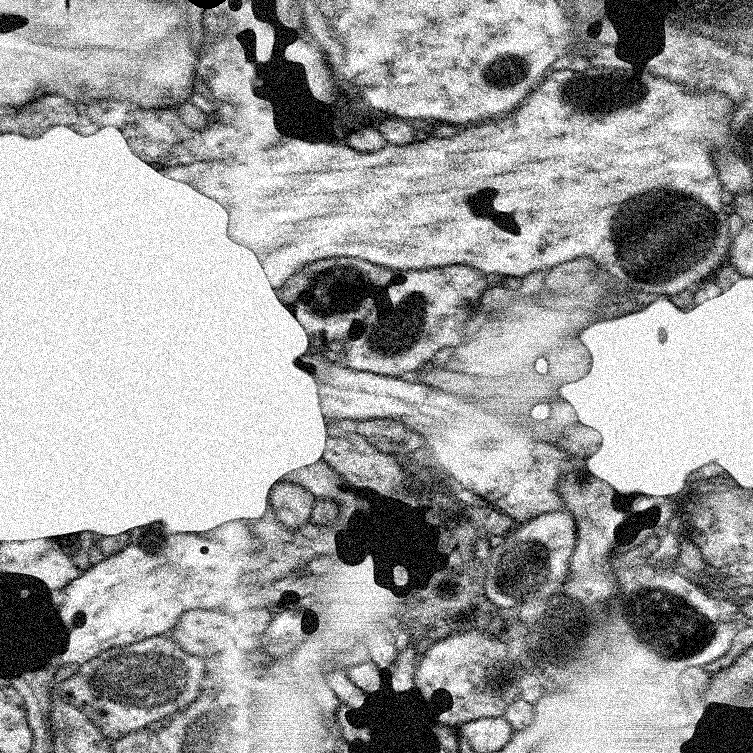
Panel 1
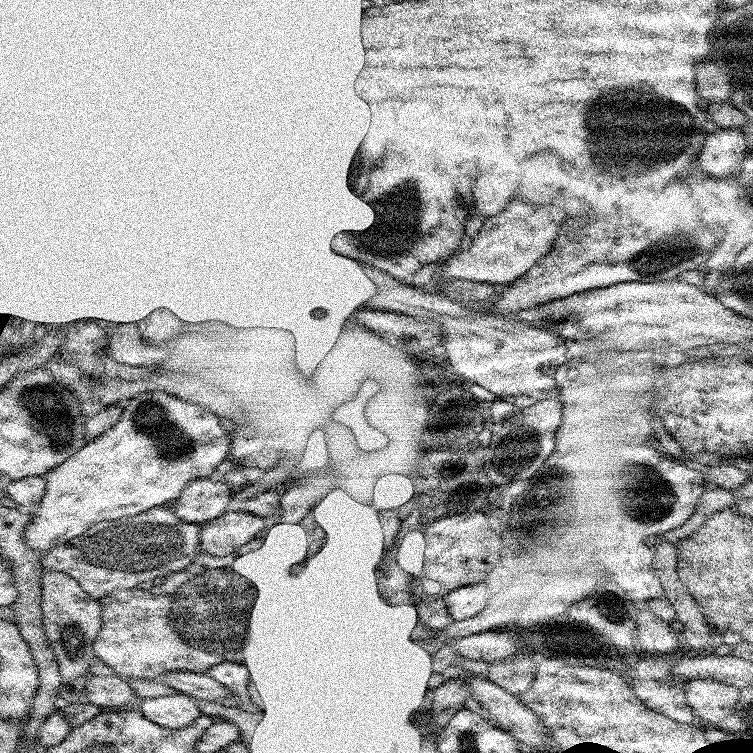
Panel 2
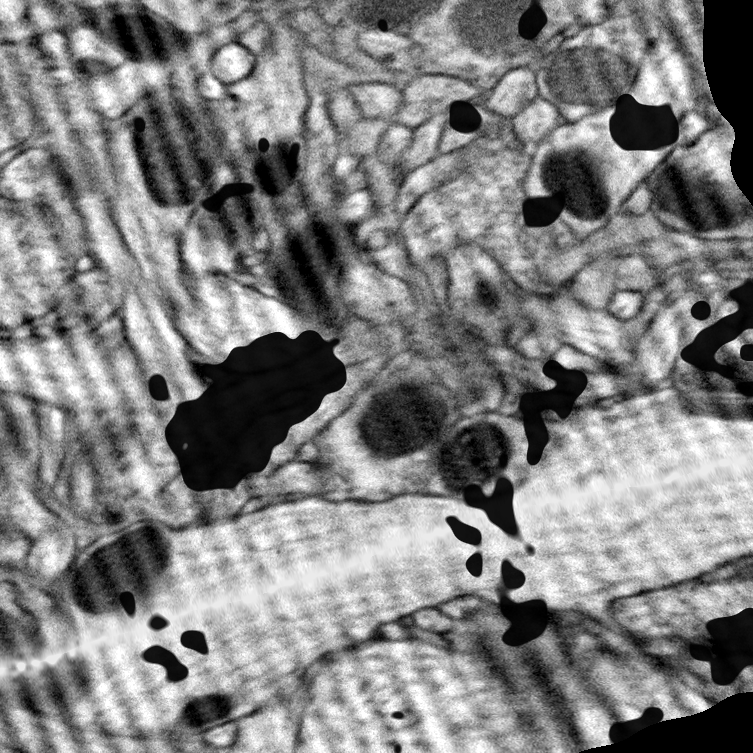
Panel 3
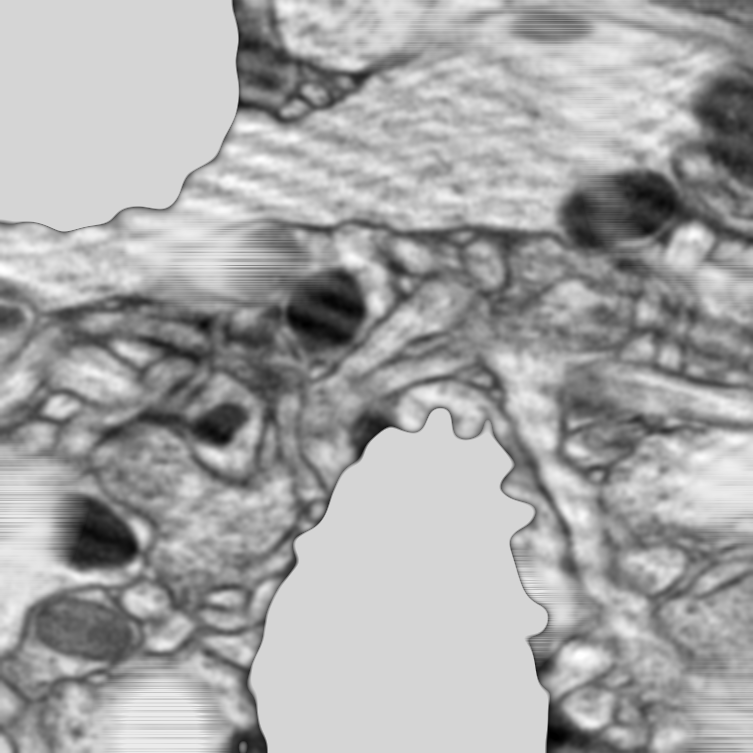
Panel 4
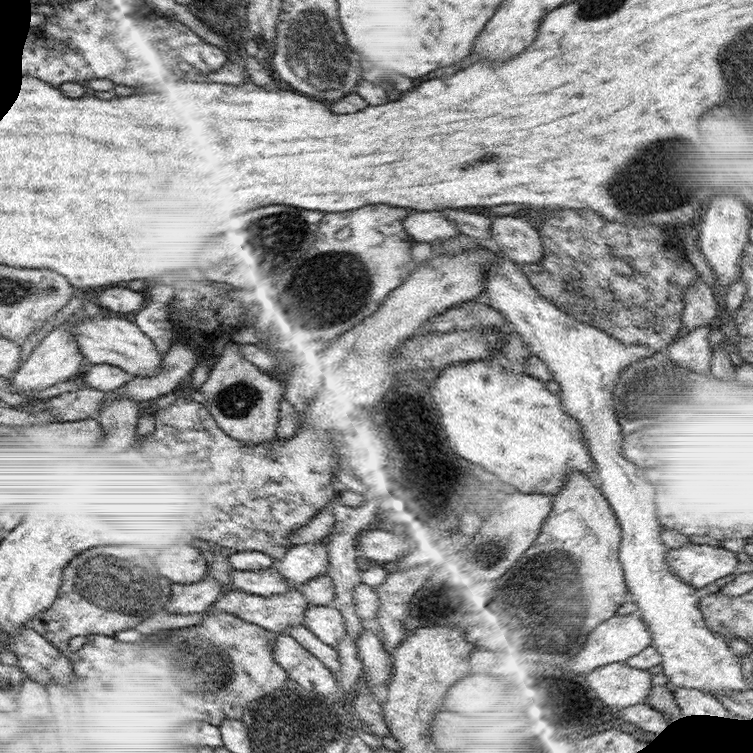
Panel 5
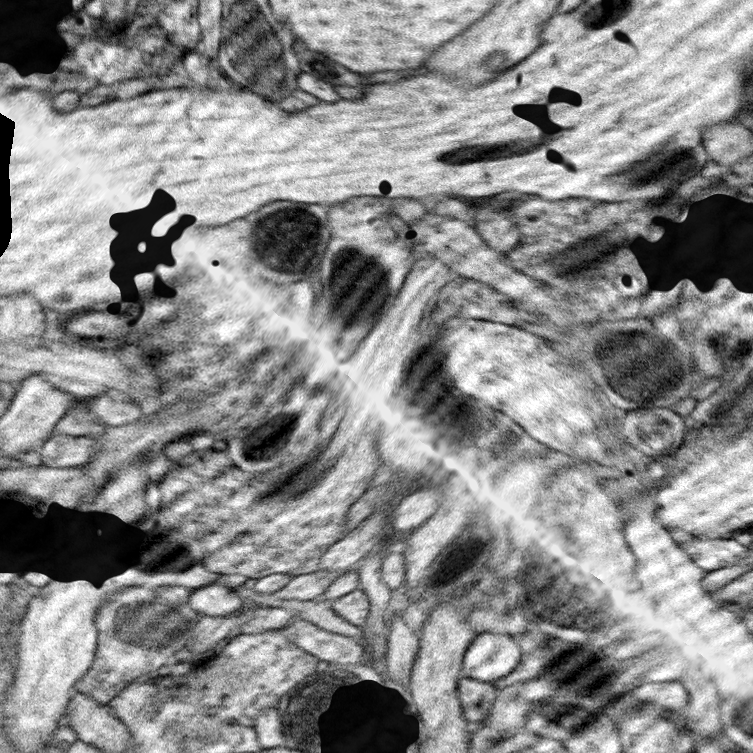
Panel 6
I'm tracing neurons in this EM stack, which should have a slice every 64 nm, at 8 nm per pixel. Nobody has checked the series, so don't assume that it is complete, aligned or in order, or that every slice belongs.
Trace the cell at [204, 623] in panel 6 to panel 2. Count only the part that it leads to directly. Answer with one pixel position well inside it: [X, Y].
[230, 531]

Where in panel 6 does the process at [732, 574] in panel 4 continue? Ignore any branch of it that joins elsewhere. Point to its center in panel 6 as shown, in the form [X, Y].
[716, 580]

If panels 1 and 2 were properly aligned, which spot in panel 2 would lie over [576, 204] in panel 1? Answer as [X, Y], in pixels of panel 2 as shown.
[541, 85]

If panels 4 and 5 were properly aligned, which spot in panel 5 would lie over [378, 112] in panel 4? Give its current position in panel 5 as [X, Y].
[434, 114]

